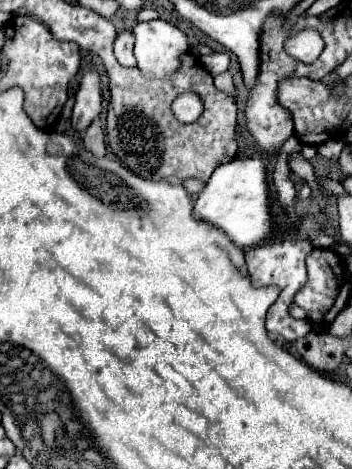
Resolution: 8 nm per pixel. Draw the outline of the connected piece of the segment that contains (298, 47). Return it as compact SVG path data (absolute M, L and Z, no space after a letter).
M312 29L300 31L300 33L292 35L292 37L288 37L288 41L286 41L286 51L288 51L294 59L298 59L298 61L302 61L302 63L306 63L306 65L314 63L323 49L323 39L320 39L320 35L314 33Z

